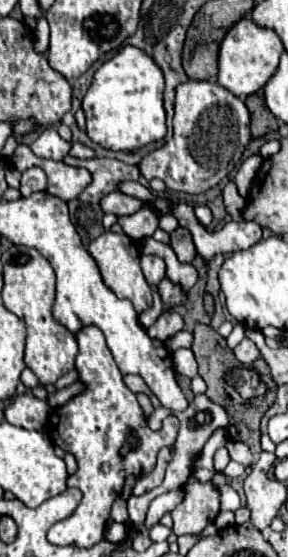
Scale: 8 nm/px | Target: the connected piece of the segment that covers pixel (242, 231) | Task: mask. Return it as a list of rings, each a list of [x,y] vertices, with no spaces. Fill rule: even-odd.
[[[177,200],[175,210],[171,212],[179,220],[179,224],[193,234],[196,251],[205,258],[207,267],[215,254],[231,254],[237,250],[245,250],[261,240],[261,226],[255,222],[227,222],[219,232],[207,232],[193,214],[191,204]]]

